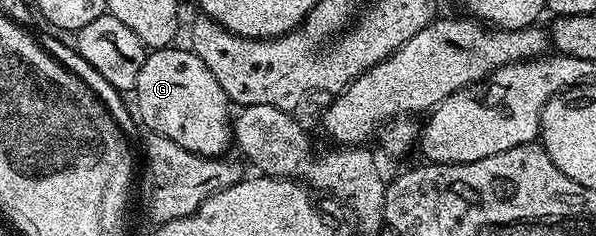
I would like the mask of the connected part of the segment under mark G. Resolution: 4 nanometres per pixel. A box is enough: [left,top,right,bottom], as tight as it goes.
[135,45,231,157]

